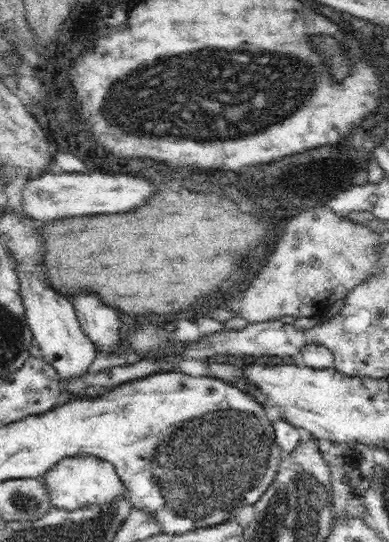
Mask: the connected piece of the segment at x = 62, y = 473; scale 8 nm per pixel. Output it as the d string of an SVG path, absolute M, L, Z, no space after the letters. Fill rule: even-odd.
M93 453L66 455L52 466L40 477L40 485L44 488L51 507L76 509L82 505L108 501L116 495L125 495L124 484L120 482L115 465Z

